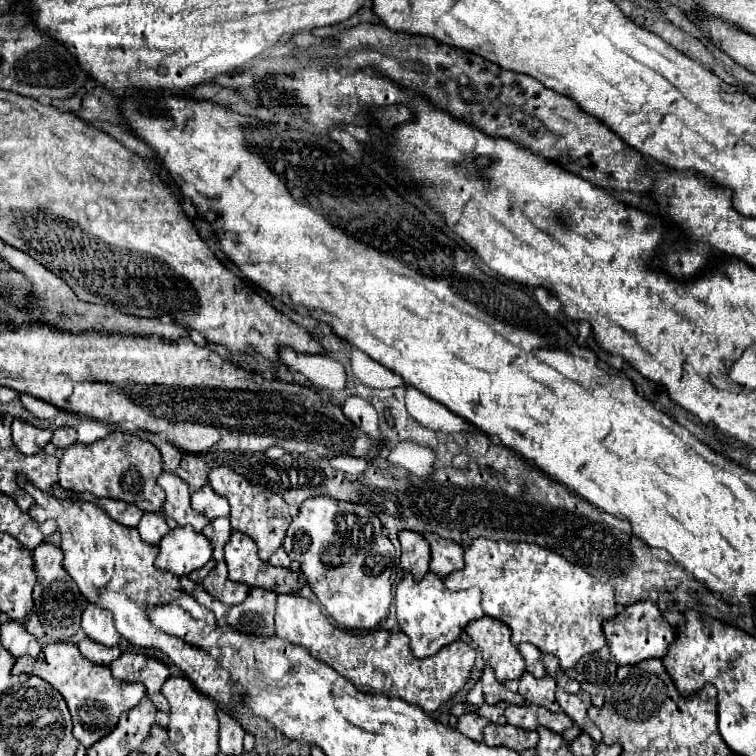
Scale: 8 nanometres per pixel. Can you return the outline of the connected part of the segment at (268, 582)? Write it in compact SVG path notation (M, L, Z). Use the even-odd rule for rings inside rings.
M231 532L231 538L225 544L225 562L233 582L241 582L251 588L267 588L277 594L291 594L301 588L297 572L263 562L257 556L257 544L243 532Z

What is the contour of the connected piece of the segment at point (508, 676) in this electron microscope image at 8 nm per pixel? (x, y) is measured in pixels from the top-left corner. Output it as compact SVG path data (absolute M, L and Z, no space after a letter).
M481 616L479 620L469 622L465 632L481 650L483 660L495 670L499 682L521 678L525 672L525 660L517 646L511 644L511 630L501 620Z

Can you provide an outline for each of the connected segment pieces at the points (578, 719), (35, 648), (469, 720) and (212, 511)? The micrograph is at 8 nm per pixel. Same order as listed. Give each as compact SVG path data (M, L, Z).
M557 690L557 702L561 706L561 710L573 718L573 722L583 730L587 732L595 742L601 740L601 732L599 728L595 728L595 724L589 720L587 716L587 708L591 706L591 700L587 696L587 692L577 692L577 694L567 694L563 690Z
M5 620L1 624L1 642L13 656L29 654L36 659L43 656L41 644L25 630L25 626L21 622Z
M463 714L459 716L459 722L457 722L457 730L467 736L467 738L473 738L473 740L481 740L483 738L483 728L489 724L487 718L481 718L477 714Z
M203 486L191 494L191 506L195 512L207 516L209 520L215 518L229 518L229 504L223 500L223 496L215 494L209 486Z

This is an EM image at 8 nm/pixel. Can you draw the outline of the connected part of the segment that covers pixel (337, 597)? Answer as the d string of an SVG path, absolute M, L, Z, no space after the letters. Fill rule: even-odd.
M327 496L307 498L287 530L283 548L291 560L301 564L313 594L341 628L373 630L387 618L397 566L395 548L371 510Z

